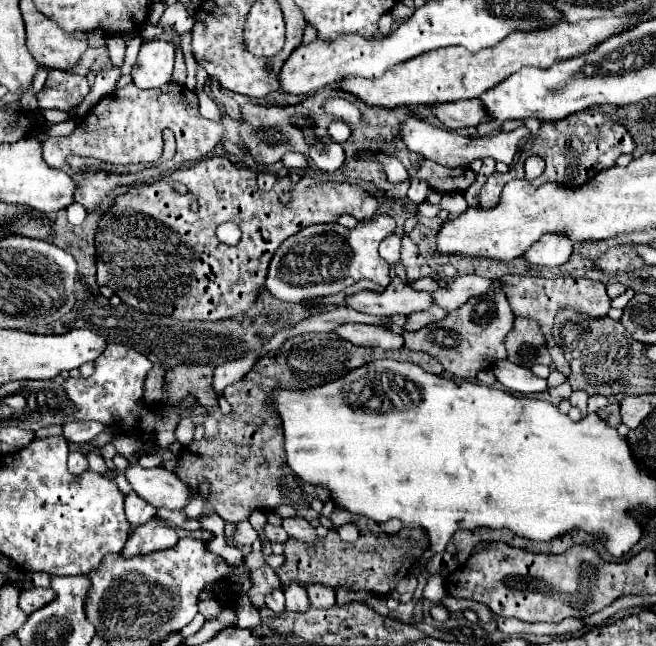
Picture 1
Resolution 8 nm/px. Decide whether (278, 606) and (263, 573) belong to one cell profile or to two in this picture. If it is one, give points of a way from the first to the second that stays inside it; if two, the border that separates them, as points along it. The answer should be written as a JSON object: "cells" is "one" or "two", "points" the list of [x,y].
{"cells":"two","points":[[267,607],[265,599],[272,592],[274,592],[274,590],[282,588]]}

